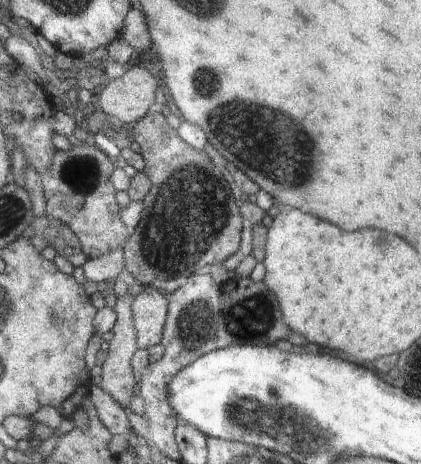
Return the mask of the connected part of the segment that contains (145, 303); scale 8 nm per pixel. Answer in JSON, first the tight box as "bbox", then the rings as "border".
{"bbox":[134,285,168,349],"border":[[[147,285],[135,297],[134,312],[142,349],[162,345],[168,318],[168,298],[158,288]]]}

